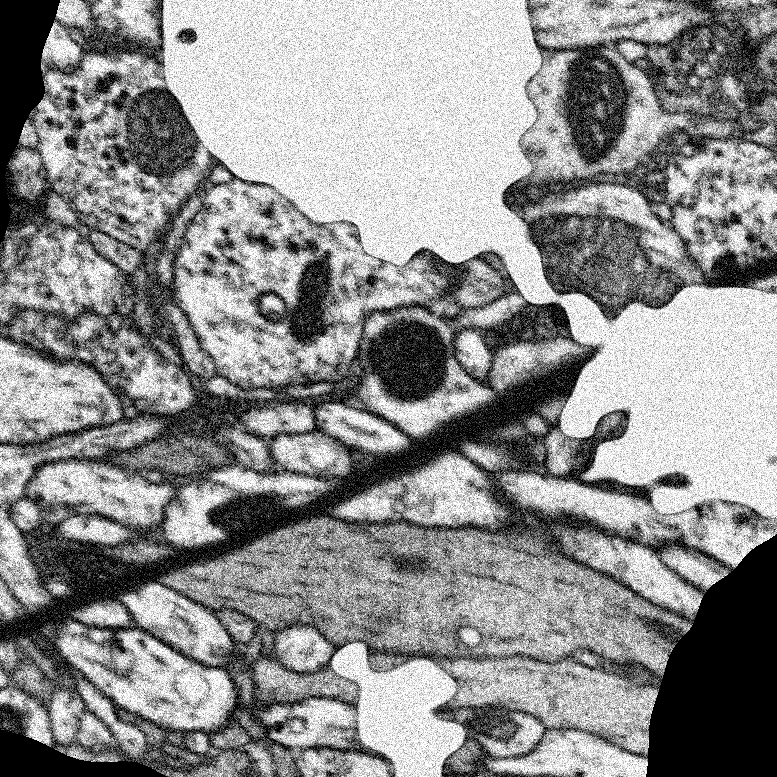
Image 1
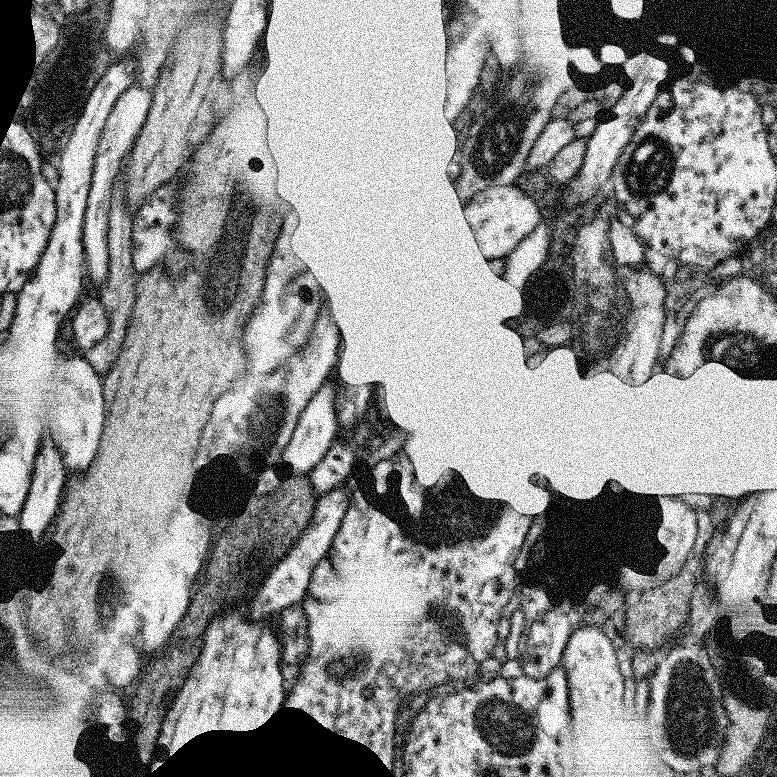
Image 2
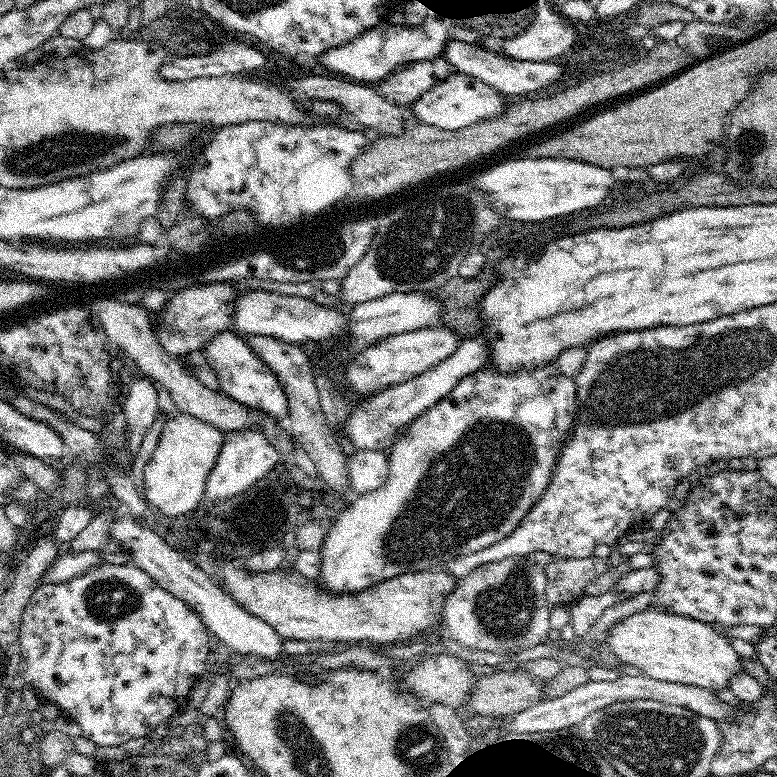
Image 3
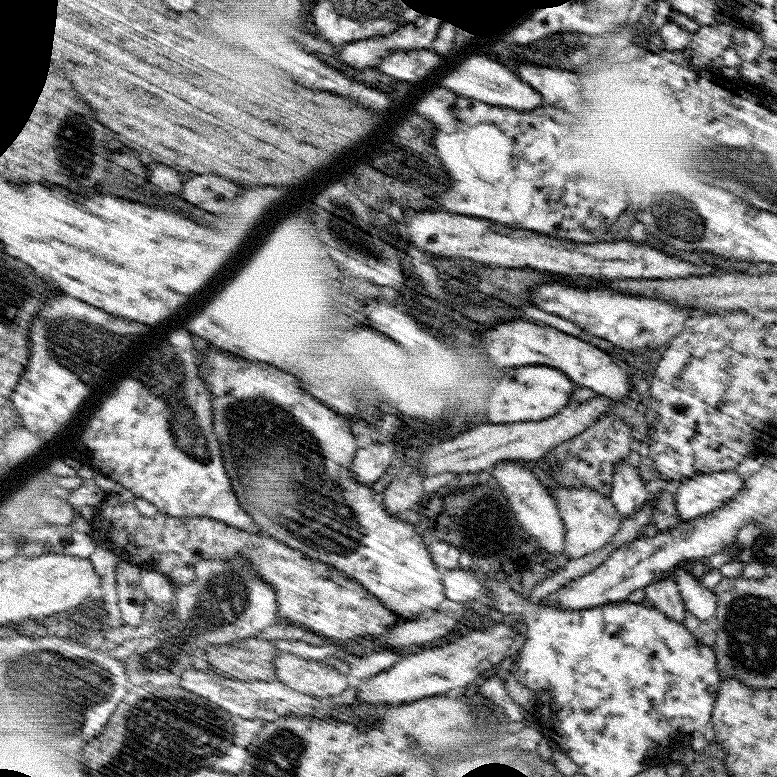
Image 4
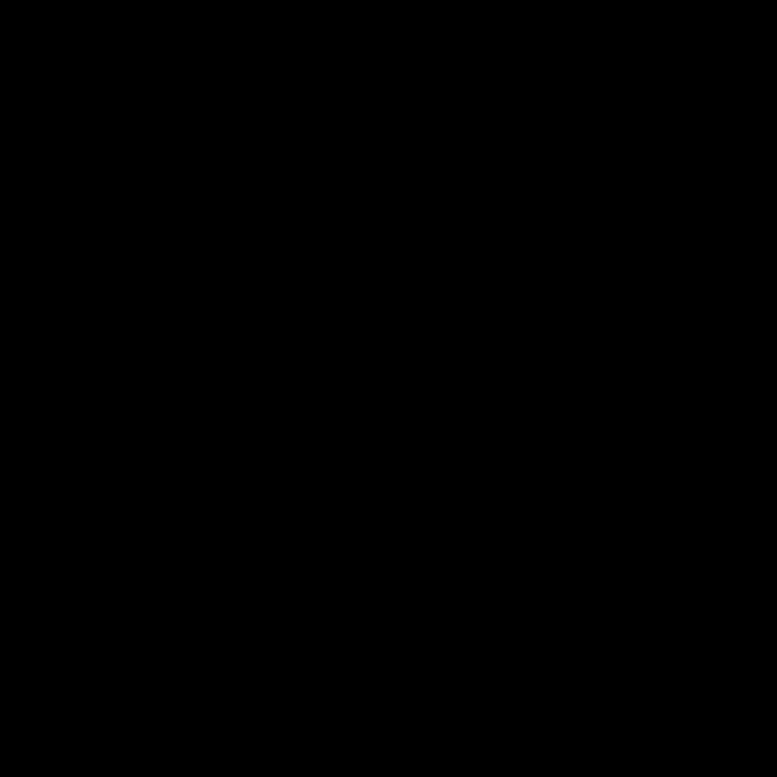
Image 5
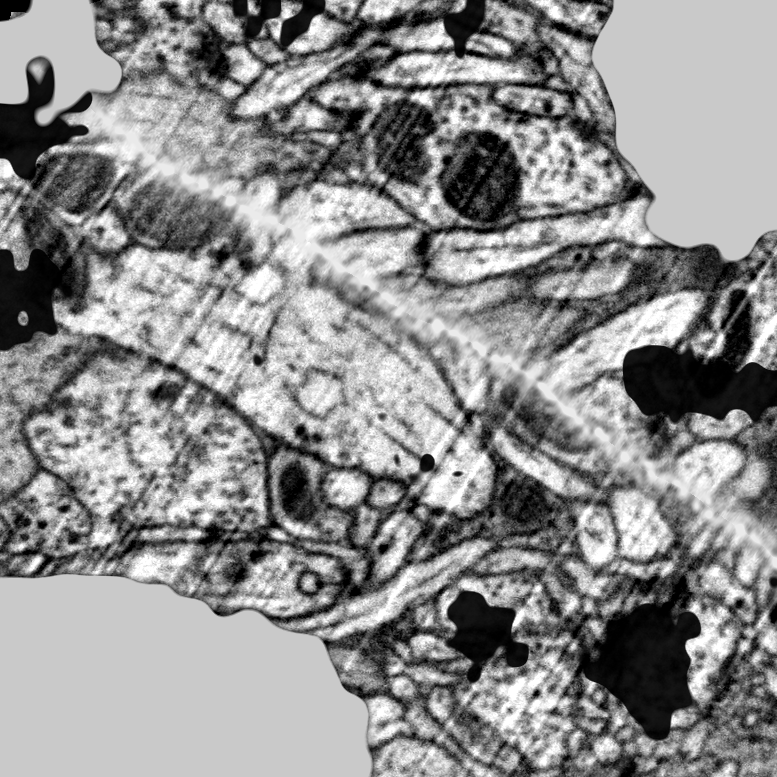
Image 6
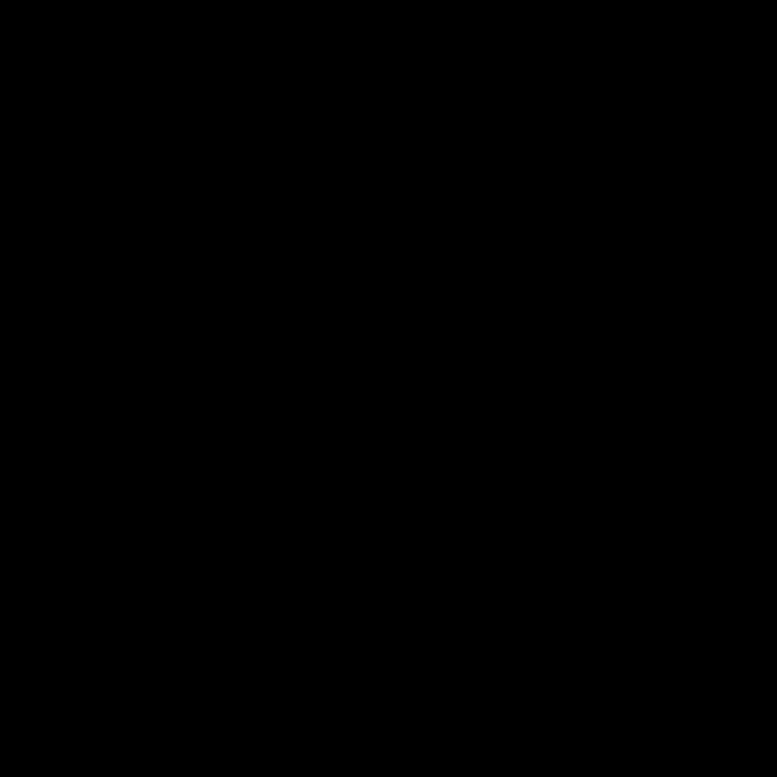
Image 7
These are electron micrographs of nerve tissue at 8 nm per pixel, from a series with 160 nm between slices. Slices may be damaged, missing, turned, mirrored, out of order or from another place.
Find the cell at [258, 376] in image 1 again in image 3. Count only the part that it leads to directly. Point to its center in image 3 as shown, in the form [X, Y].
[468, 472]

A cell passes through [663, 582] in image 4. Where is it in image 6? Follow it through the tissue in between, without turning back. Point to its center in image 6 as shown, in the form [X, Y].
[713, 579]

